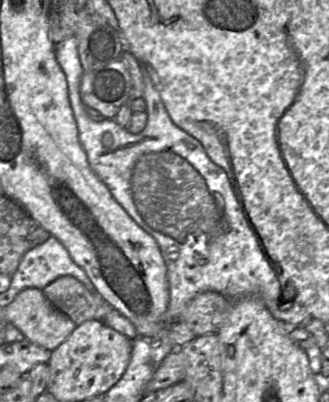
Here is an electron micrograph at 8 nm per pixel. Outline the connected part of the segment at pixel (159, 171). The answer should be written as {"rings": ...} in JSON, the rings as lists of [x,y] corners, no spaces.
{"rings":[[[69,37],[56,43],[55,55],[67,80],[79,141],[87,154],[91,169],[105,183],[129,216],[150,234],[159,246],[167,268],[169,286],[169,303],[164,314],[164,323],[177,322],[184,307],[194,297],[202,292],[212,291],[228,300],[258,298],[275,319],[287,325],[303,325],[305,315],[310,315],[305,308],[288,313],[278,308],[278,303],[285,301],[281,284],[247,222],[227,173],[209,157],[196,138],[173,122],[148,73],[141,67],[144,82],[142,97],[147,105],[147,122],[140,133],[132,134],[113,118],[105,118],[100,112],[85,106],[82,102],[80,82],[84,71],[79,59],[77,39]]]}

